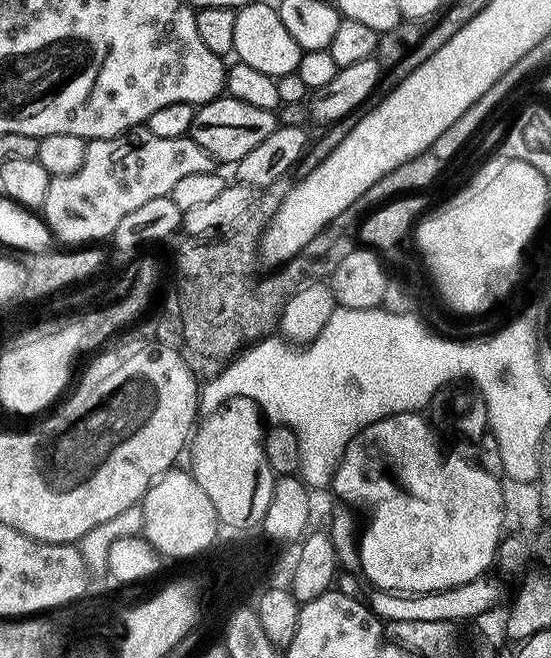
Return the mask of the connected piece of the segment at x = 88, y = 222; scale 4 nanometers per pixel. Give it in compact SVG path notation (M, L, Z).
M136 130L131 134L125 134L122 136L111 136L110 138L102 138L101 140L87 141L85 146L85 157L82 158L82 164L78 166L73 173L66 174L65 176L53 176L50 182L50 190L46 190L46 202L42 209L42 219L45 224L48 225L53 237L57 241L60 240L61 245L64 246L88 246L93 242L100 242L96 240L104 240L113 235L118 226L118 222L122 222L122 218L126 218L126 214L132 213L134 210L138 210L138 206L143 206L146 202L150 202L154 198L162 198L163 196L171 196L172 191L176 183L181 178L186 178L186 174L206 174L213 171L214 161L210 154L206 154L206 150L202 150L202 146L198 146L198 142L194 142L191 135L179 136L178 138L158 138L158 134L150 134L146 130Z

